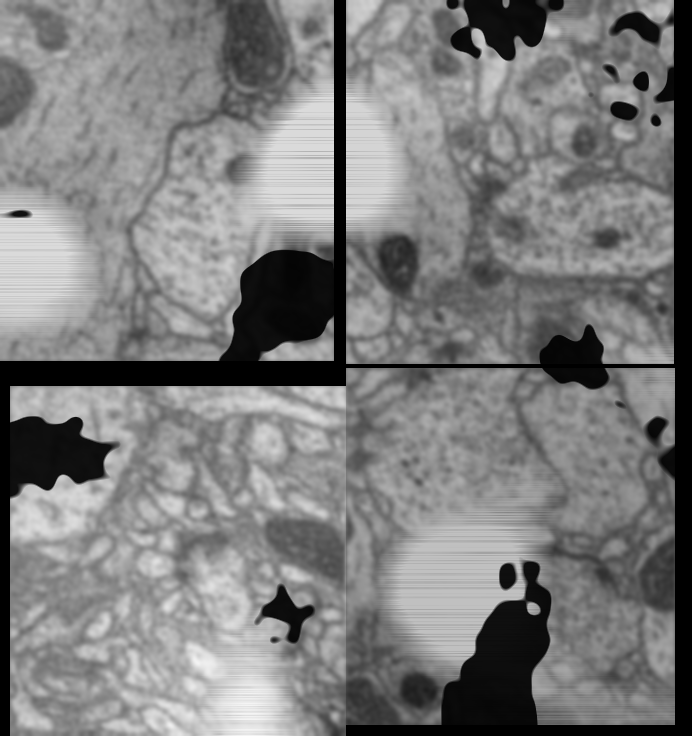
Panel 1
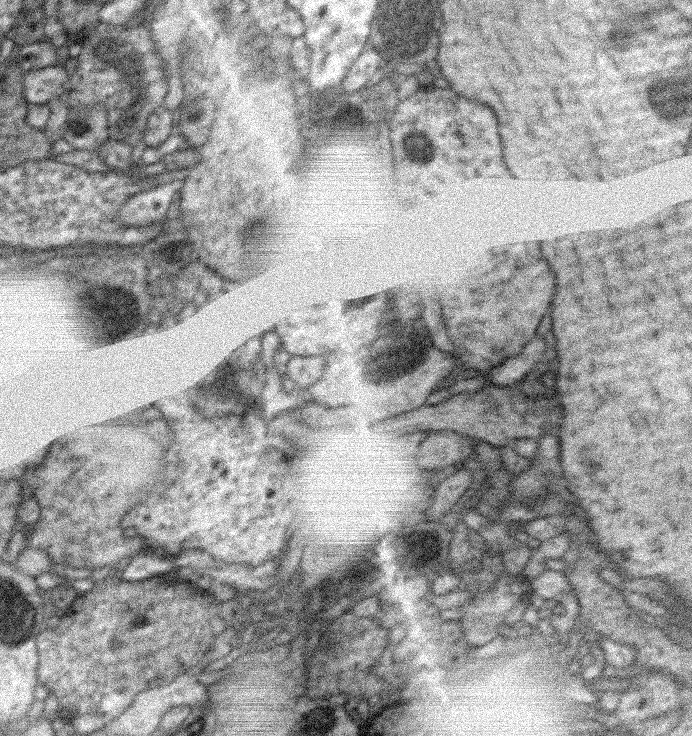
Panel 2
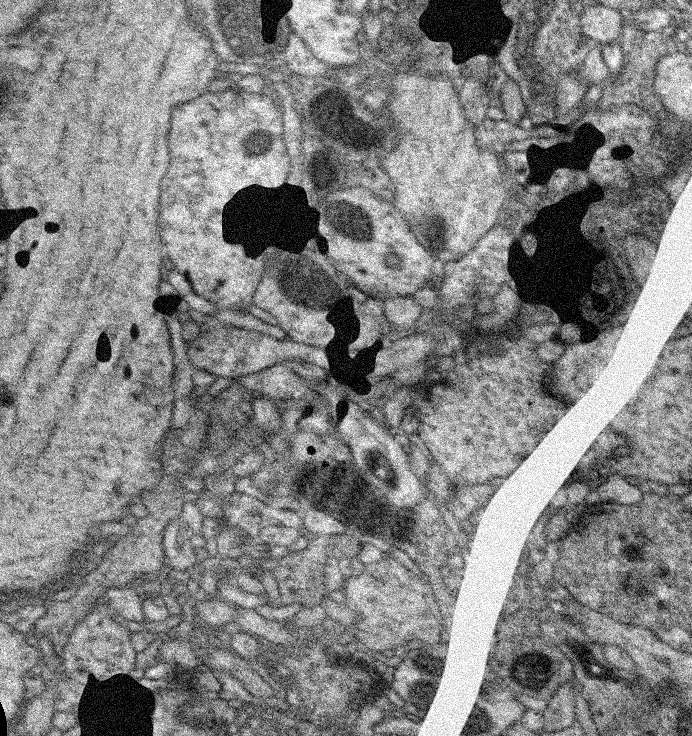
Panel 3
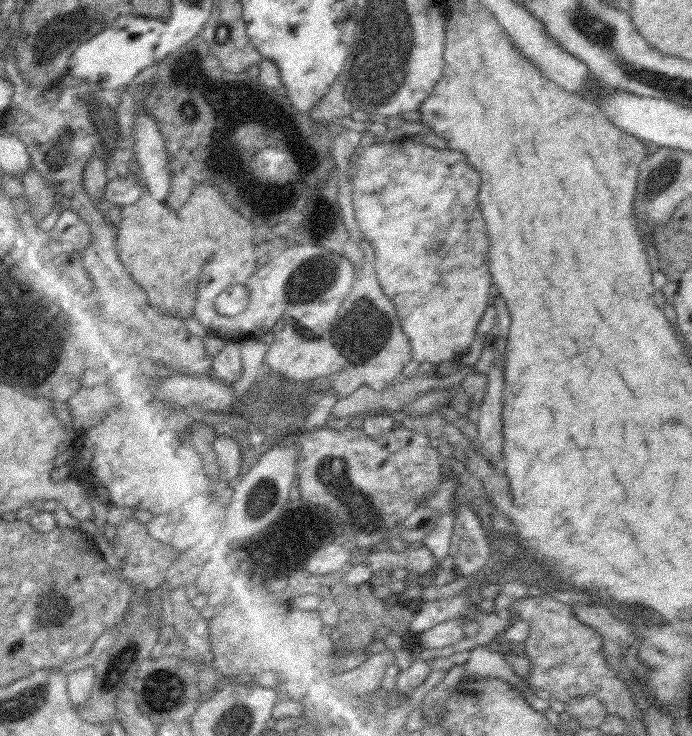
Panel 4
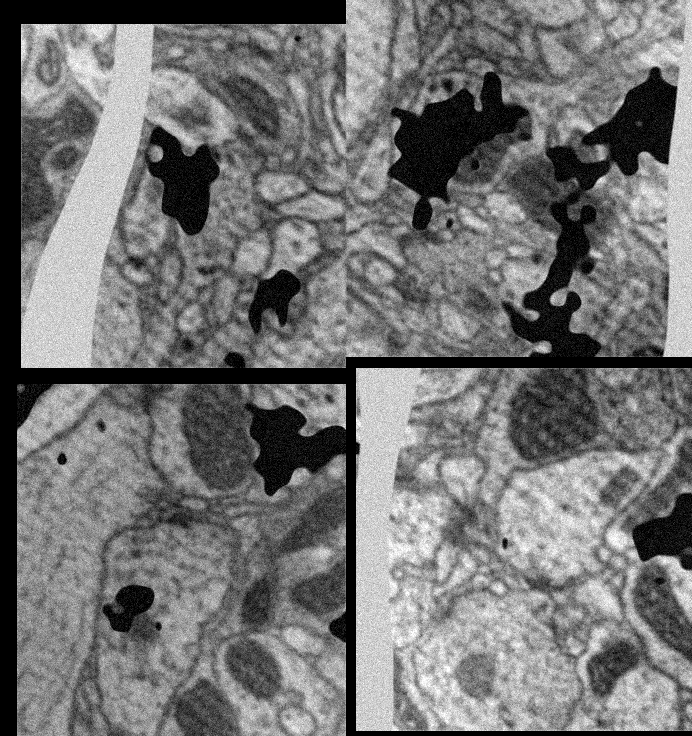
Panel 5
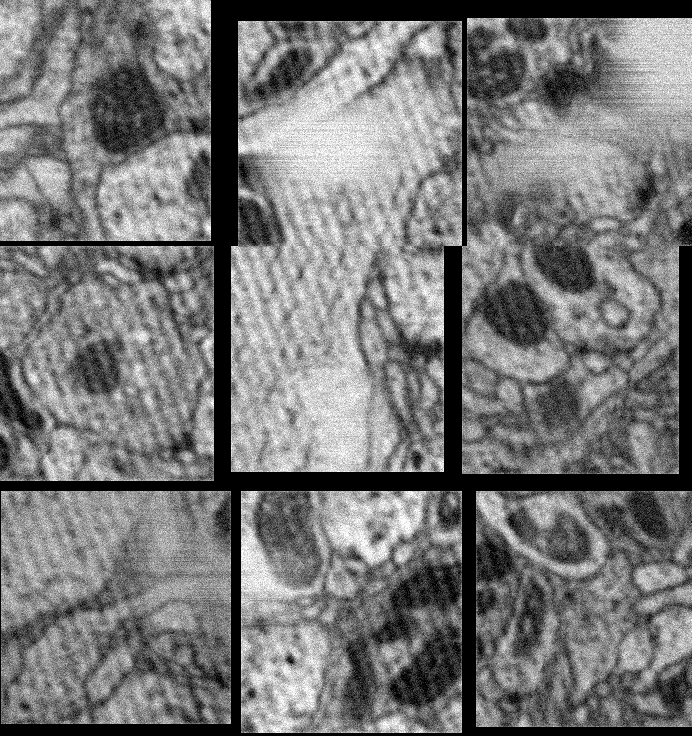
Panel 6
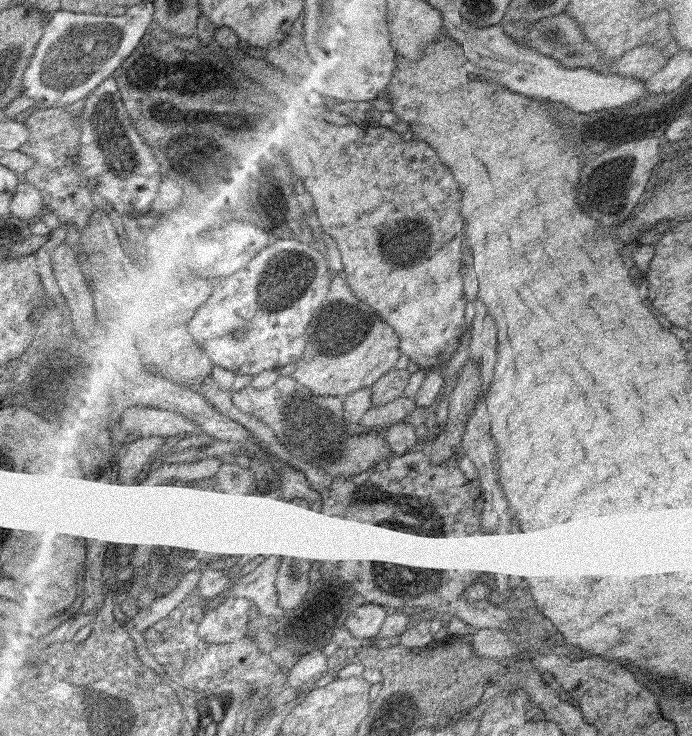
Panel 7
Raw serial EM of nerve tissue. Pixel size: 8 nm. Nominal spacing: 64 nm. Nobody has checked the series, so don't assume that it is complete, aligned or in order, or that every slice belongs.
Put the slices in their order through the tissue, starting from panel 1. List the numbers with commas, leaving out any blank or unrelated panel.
1, 2, 3, 4, 5, 6, 7

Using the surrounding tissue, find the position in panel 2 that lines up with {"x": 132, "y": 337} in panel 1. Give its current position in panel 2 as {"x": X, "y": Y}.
{"x": 562, "y": 393}

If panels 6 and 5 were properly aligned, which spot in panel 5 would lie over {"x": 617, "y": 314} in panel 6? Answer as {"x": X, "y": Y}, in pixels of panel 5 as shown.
{"x": 304, "y": 725}

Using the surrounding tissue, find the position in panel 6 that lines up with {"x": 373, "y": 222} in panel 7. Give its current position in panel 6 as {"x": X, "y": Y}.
{"x": 265, "y": 719}

